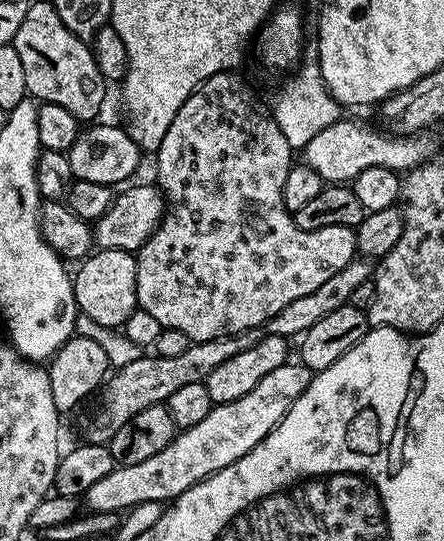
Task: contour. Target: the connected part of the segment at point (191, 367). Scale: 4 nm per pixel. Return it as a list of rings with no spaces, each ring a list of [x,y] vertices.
[[[245,330],[244,333],[232,334],[229,338],[213,338],[191,344],[180,356],[167,358],[139,356],[136,360],[132,360],[132,364],[121,363],[101,387],[102,403],[99,404],[98,411],[95,412],[94,419],[86,430],[85,441],[109,443],[110,438],[116,436],[116,432],[120,432],[120,428],[124,428],[124,424],[128,424],[132,416],[136,416],[136,412],[144,412],[144,408],[163,405],[170,399],[172,392],[185,388],[188,384],[205,382],[214,369],[224,364],[224,360],[232,360],[232,356],[252,348],[259,337],[258,330]]]

